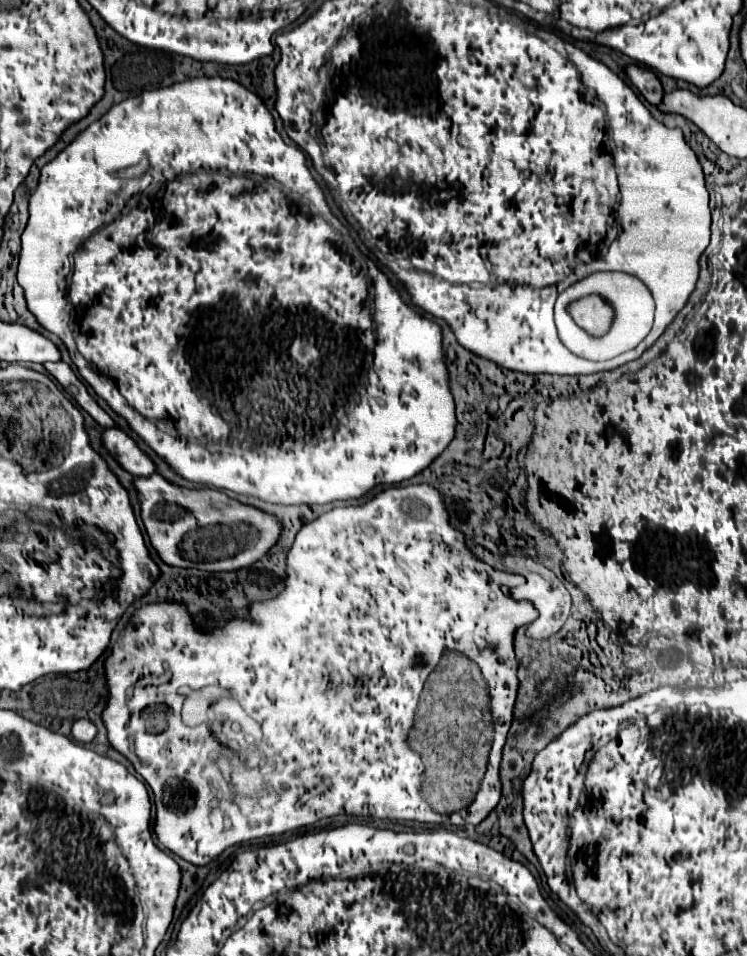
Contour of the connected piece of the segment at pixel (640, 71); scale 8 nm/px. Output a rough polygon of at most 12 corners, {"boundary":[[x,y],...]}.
{"boundary":[[627,65],[629,81],[651,105],[663,97],[659,79],[647,67]]}

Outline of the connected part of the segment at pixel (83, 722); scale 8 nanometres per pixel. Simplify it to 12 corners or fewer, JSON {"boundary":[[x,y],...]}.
{"boundary":[[89,719],[71,725],[73,739],[93,741],[97,729]]}

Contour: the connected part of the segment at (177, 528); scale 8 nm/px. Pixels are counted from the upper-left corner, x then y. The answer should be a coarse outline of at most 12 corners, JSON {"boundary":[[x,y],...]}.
{"boundary":[[135,477],[171,567],[237,571],[277,543],[277,517],[217,489]]}

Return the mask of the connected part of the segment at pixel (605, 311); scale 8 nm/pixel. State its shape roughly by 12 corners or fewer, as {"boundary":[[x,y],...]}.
{"boundary":[[597,295],[569,305],[579,327],[597,337],[609,329],[611,307]]}

